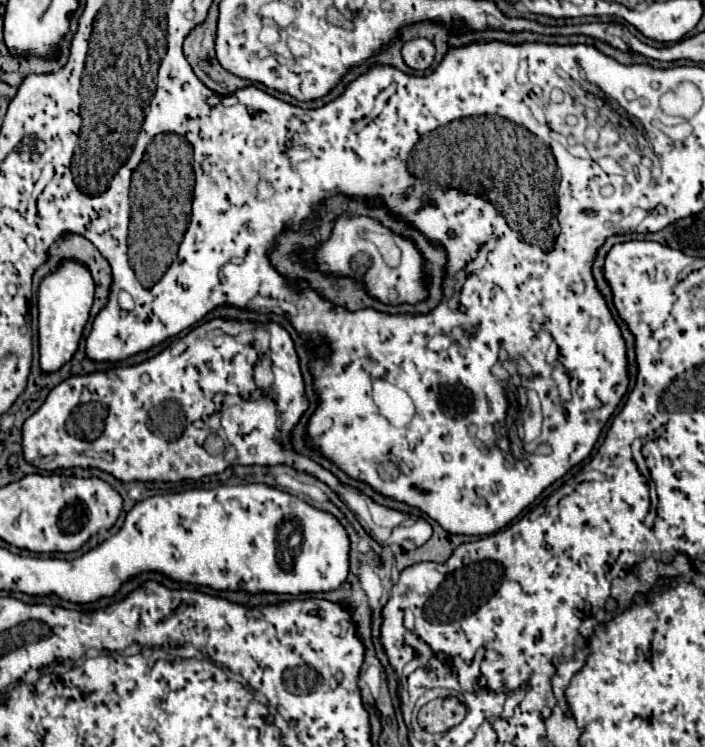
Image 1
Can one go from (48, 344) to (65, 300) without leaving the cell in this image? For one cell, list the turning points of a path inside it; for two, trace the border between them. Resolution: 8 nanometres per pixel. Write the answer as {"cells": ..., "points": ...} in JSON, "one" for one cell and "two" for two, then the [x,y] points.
{"cells":"one","points":[[59,322]]}

